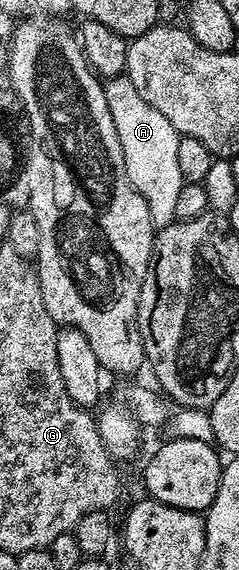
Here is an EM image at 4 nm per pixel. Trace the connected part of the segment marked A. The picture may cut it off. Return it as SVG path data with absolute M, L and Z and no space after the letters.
M126 75L115 76L105 81L106 97L108 98L108 110L112 114L112 122L116 122L116 134L120 138L120 150L124 154L124 166L126 177L148 202L148 214L152 218L155 229L166 228L173 224L176 214L176 201L183 186L180 166L176 162L176 142L179 133L144 98L140 98L140 92L136 86L132 86Z

